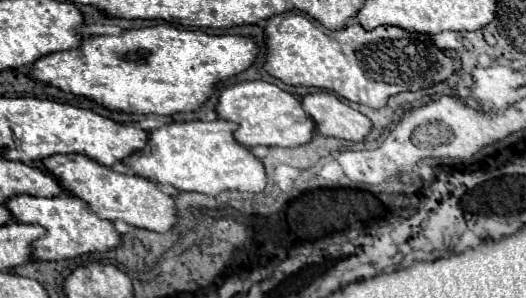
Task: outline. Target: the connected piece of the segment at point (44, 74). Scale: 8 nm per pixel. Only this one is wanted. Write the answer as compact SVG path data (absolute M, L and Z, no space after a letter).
M146 26L124 30L120 36L88 36L78 48L52 52L38 58L28 70L28 78L50 84L64 92L86 96L102 108L124 114L176 114L198 110L212 94L218 80L226 80L246 70L258 54L252 38L242 36L208 36L202 30L180 30L176 26Z

